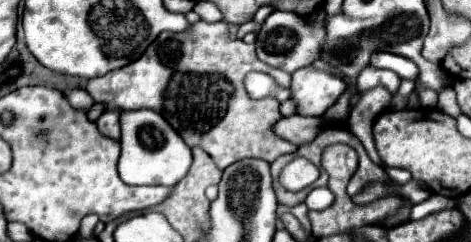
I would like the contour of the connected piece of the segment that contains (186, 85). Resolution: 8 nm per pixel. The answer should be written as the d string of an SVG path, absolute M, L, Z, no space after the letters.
M198 21L186 33L160 33L140 59L90 79L86 91L96 103L108 103L118 109L152 109L162 113L188 147L198 145L210 153L220 169L248 157L272 163L280 155L294 153L296 145L272 133L272 125L282 117L278 111L280 103L274 97L248 97L244 77L250 71L268 73L276 77L280 87L290 87L290 73L264 65L256 57L254 45L230 39L224 21Z

